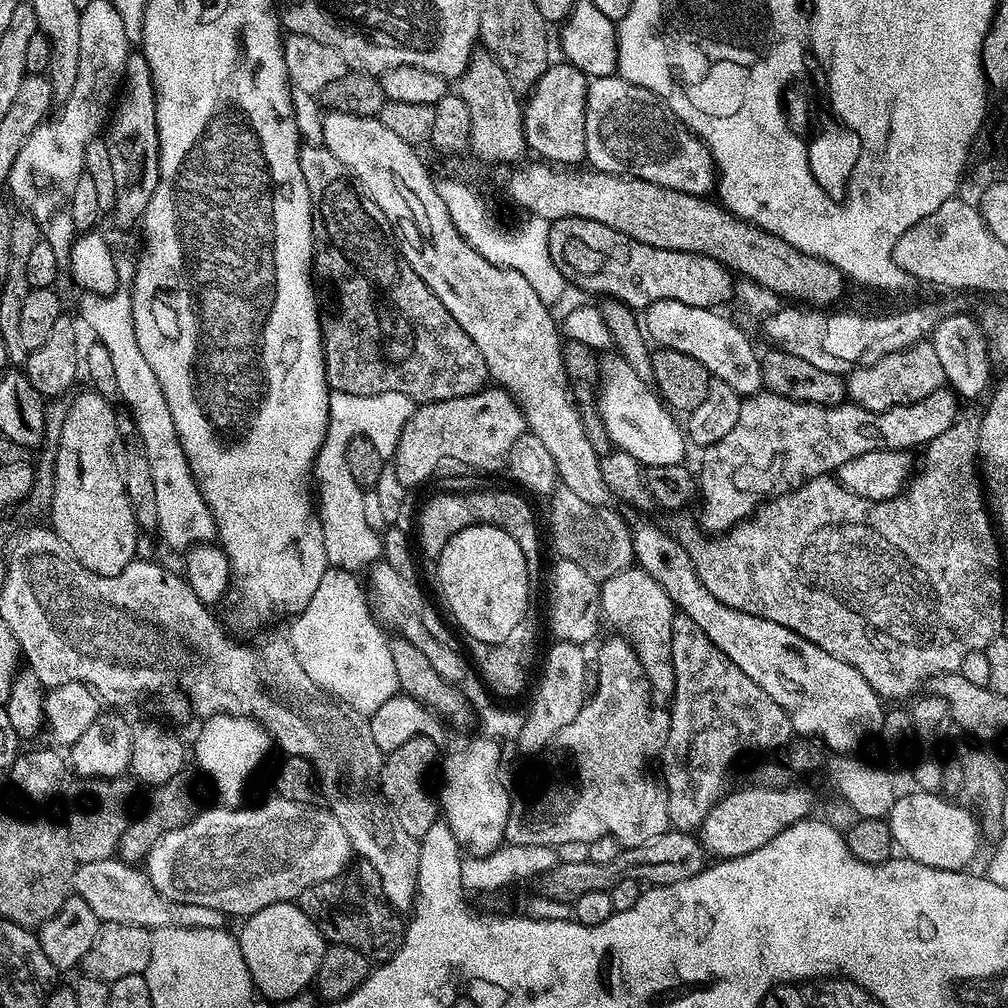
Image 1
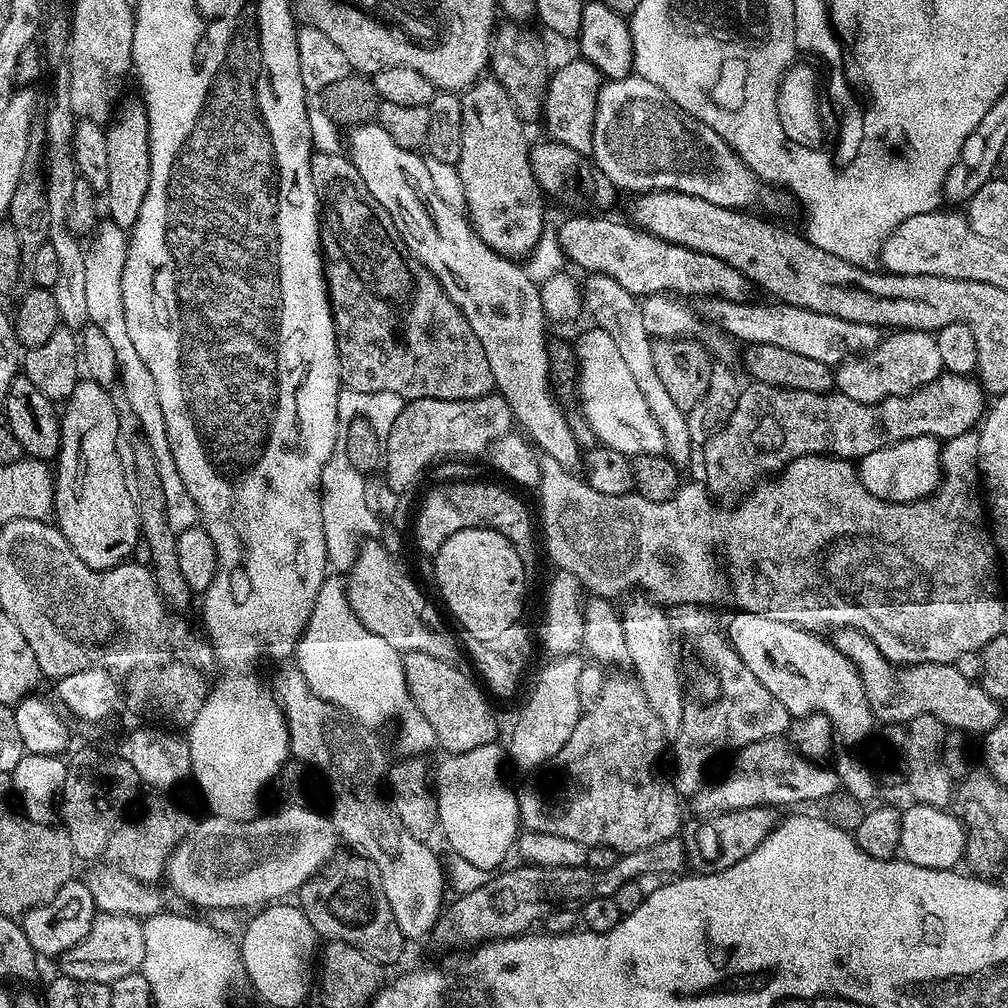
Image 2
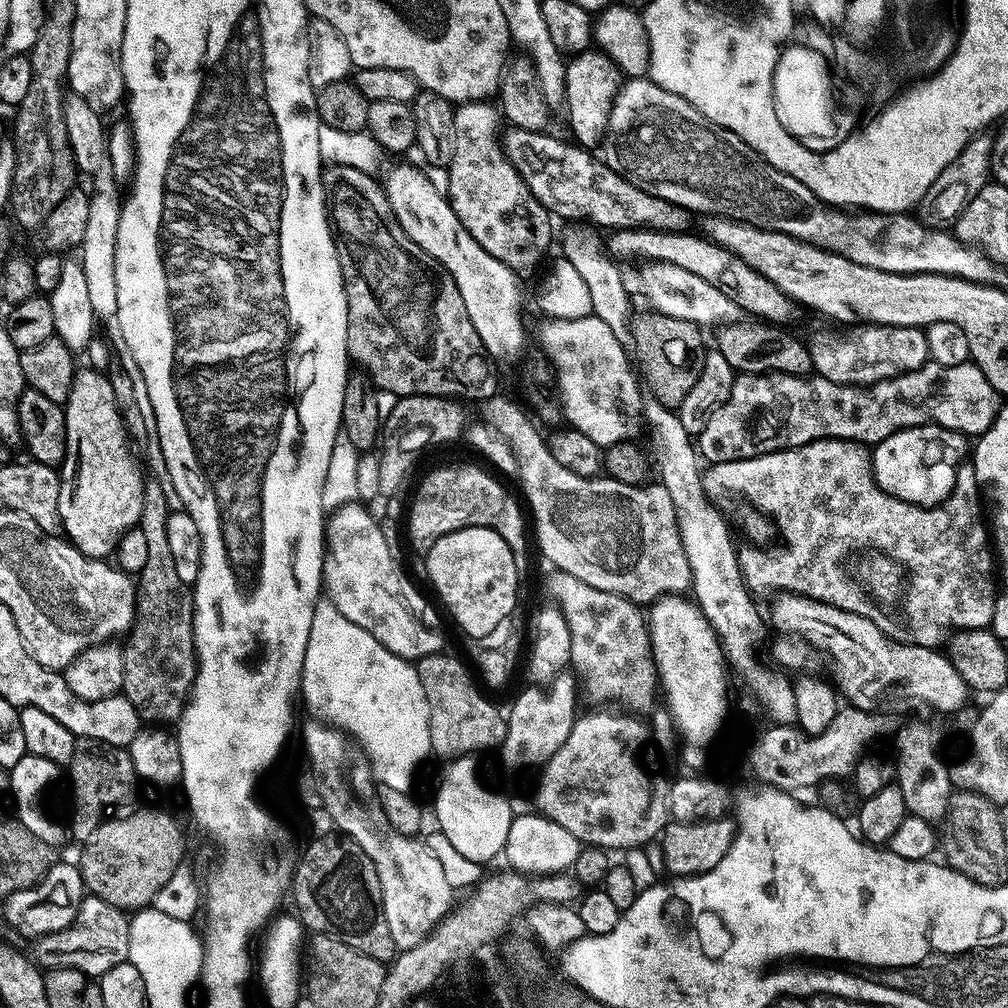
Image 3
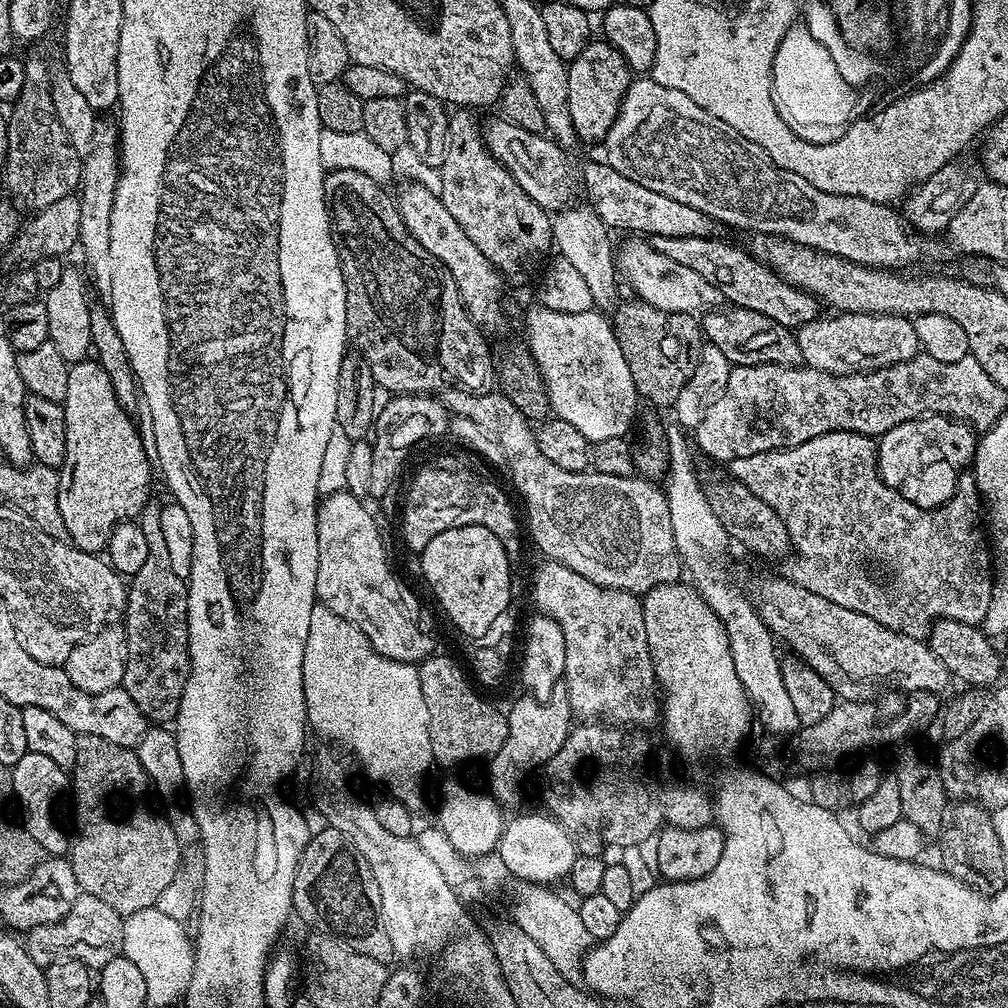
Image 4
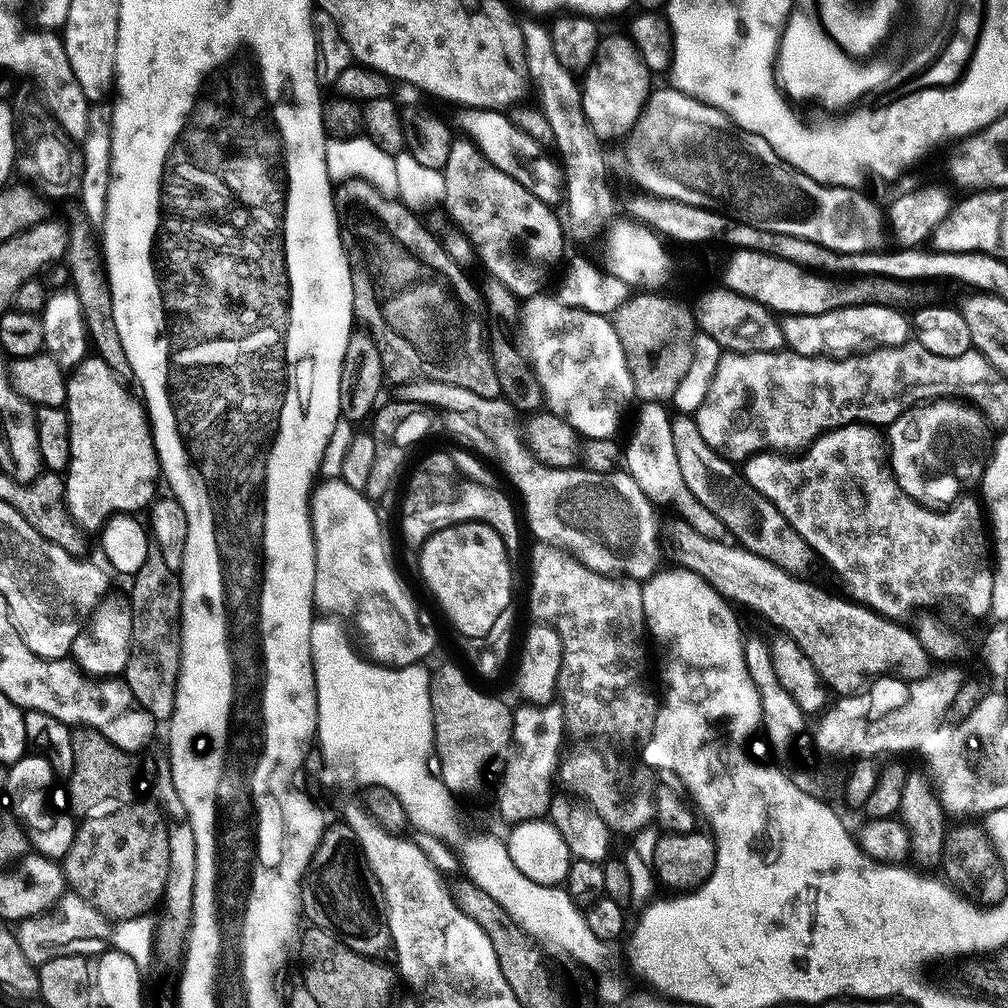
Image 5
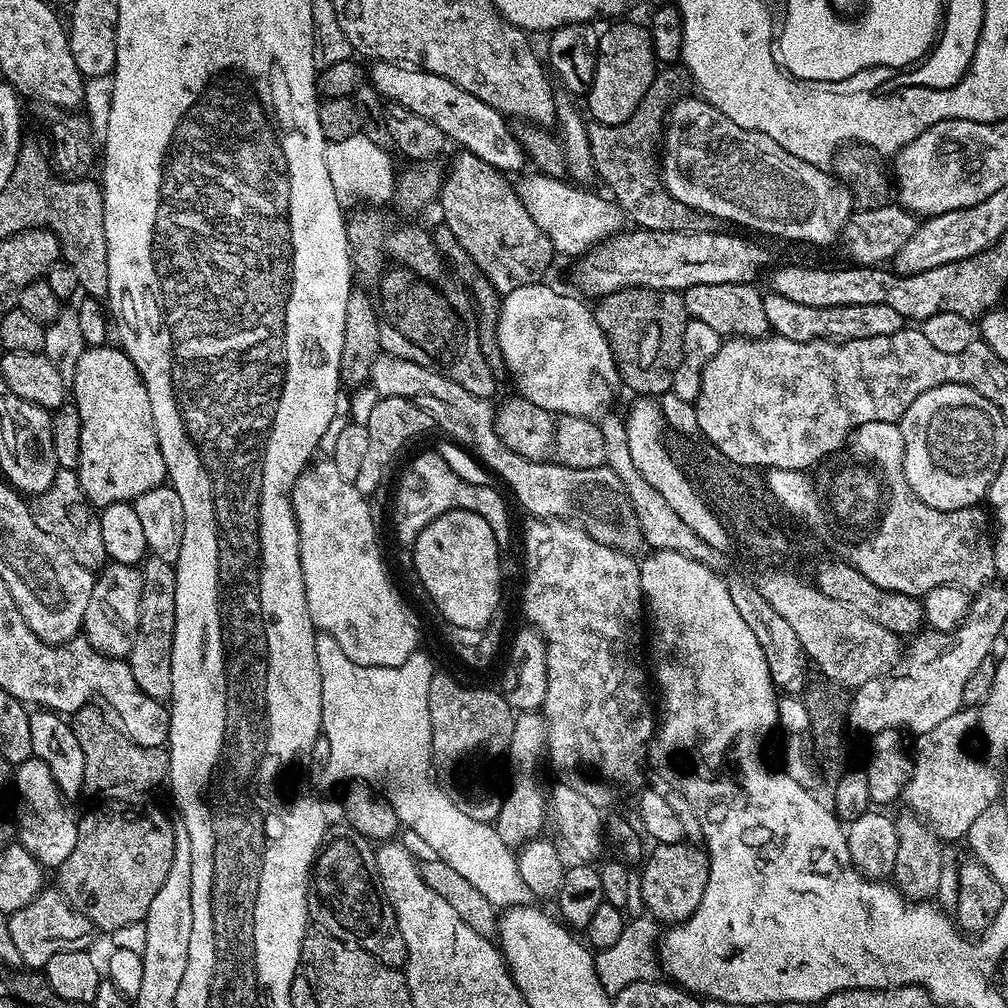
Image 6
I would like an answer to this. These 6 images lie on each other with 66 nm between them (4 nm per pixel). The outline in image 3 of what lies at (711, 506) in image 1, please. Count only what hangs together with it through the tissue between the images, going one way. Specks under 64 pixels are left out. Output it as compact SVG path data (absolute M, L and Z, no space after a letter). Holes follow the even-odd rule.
M929 362L927 364L924 364L923 367L919 368L918 370L914 372L907 372L906 374L902 376L897 376L894 380L882 380L876 383L873 383L871 387L867 388L864 386L853 386L851 384L835 384L834 382L830 382L829 380L822 379L821 376L817 374L812 374L809 376L788 376L785 374L785 372L770 372L767 374L740 374L737 375L736 381L734 382L734 386L730 390L730 398L727 402L725 402L722 406L718 406L718 410L714 410L714 414L710 414L710 418L706 422L706 426L702 430L702 434L700 437L698 437L698 452L701 457L706 461L706 459L709 460L709 465L712 466L719 466L722 462L734 462L735 460L745 460L746 458L754 458L755 456L761 456L762 454L770 454L771 452L781 452L782 450L786 450L787 448L795 450L798 446L806 446L807 444L815 445L817 442L816 440L828 440L824 442L835 442L838 440L855 440L858 444L863 444L865 446L875 446L877 444L880 444L883 440L886 438L890 438L890 434L894 434L898 430L902 430L903 428L913 428L914 426L922 426L923 424L937 424L938 426L942 426L945 430L949 432L955 432L957 434L963 434L965 437L972 436L971 438L979 438L983 432L989 426L992 425L994 422L994 418L996 417L997 411L998 411L998 403L996 404L996 400L998 401L998 394L994 390L994 386L990 386L990 382L986 382L986 374L982 374L982 370L978 365L974 363L967 363L967 364L959 364L958 366L942 366L941 364L935 363L935 362Z

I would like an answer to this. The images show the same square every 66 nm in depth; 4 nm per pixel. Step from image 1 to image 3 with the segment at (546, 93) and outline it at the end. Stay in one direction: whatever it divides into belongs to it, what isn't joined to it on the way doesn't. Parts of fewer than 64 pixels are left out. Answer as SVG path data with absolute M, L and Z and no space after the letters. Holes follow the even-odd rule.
M599 50L577 52L567 61L563 107L568 108L568 124L572 127L571 139L580 147L592 150L595 149L595 144L597 147L603 141L604 132L608 129L608 115L612 109L616 92L620 89L622 83L620 72L621 69L604 52Z

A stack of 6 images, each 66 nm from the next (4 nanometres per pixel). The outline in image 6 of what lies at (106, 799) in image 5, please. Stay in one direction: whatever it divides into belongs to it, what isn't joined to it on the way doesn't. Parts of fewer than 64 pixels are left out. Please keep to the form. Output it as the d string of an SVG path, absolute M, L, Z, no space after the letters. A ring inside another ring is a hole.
M85 706L76 711L71 717L70 723L74 730L74 738L78 738L78 746L82 746L82 758L86 762L84 771L83 791L92 796L105 796L108 802L128 802L135 792L144 792L155 784L164 784L168 774L168 754L164 748L143 748L133 742L130 737L124 735L119 727L110 725L104 721L104 716L93 706Z

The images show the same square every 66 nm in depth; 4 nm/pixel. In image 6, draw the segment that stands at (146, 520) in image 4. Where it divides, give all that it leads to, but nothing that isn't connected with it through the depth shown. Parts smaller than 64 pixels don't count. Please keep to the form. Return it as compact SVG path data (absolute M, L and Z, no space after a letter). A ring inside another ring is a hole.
M149 555L141 565L143 574L142 602L138 610L138 634L134 634L132 648L126 661L130 674L134 674L134 682L138 682L138 690L142 694L150 694L150 698L161 702L172 699L174 674L172 673L172 651L174 650L174 598L176 597L176 569L163 562L162 558Z

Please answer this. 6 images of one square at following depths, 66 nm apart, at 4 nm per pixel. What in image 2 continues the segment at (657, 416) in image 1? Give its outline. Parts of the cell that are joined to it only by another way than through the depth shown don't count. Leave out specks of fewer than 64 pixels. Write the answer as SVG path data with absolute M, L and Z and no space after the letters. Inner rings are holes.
M597 326L590 327L589 332L584 332L574 340L576 352L576 367L578 369L578 407L582 413L583 421L588 423L599 443L605 448L618 450L626 457L641 456L642 454L661 455L664 452L663 432L659 429L658 422L646 406L641 391L637 389L633 376L625 365L621 352L614 346L614 341L605 330Z

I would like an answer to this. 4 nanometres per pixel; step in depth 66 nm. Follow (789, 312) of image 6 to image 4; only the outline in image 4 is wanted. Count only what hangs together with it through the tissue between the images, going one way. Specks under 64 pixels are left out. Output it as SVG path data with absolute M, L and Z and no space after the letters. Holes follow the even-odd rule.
M841 312L828 314L823 318L805 320L795 329L798 350L802 350L804 364L833 374L848 374L859 364L872 360L875 356L889 356L889 361L913 360L921 351L916 333L916 325L903 316L879 316L878 314L858 314Z

